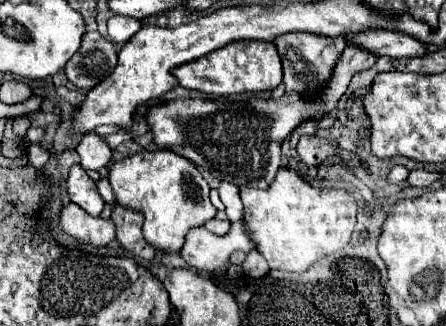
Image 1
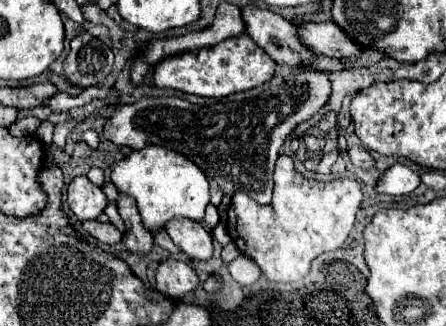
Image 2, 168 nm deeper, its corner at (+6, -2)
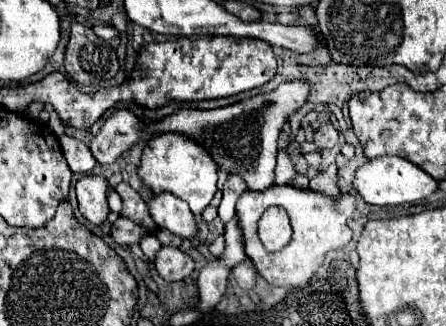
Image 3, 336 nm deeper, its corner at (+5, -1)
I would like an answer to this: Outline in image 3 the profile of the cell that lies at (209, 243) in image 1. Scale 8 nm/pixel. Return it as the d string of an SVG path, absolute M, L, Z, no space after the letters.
M153 193L149 213L159 229L169 229L183 239L193 239L197 235L197 225L189 205L179 197L173 197L173 193Z

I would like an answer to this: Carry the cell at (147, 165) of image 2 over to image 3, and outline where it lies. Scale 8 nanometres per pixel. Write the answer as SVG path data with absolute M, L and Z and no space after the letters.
M159 133L143 149L143 159L139 175L151 187L151 191L169 191L179 199L185 199L189 209L199 215L213 199L217 191L217 163L209 157L209 151L197 141L185 137L183 133Z

